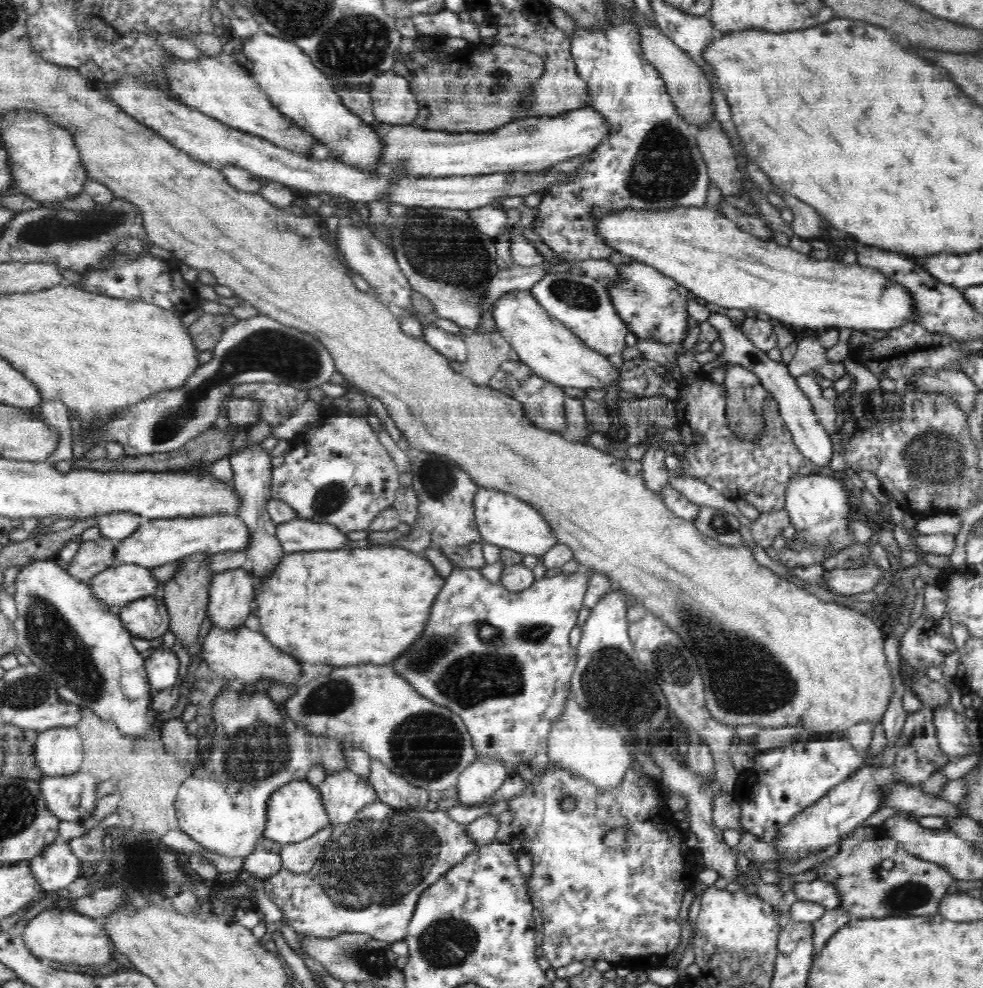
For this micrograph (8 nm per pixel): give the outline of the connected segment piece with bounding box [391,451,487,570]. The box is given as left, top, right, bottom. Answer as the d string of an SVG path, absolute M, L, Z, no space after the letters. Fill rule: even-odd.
M432 452L412 454L412 490L416 492L418 518L404 540L391 547L404 548L408 552L424 556L428 550L442 551L454 568L482 569L487 564L483 558L484 539L479 533L473 503L479 486L471 476L447 457Z

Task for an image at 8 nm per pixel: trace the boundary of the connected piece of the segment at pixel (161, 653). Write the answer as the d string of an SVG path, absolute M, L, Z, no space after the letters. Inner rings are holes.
M163 645L145 654L144 666L152 692L174 687L178 678L178 657Z

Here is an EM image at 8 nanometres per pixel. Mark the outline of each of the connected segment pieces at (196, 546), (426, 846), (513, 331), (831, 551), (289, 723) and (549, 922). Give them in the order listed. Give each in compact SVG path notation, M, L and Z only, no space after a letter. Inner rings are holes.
M218 514L218 516L176 516L172 518L156 518L144 520L142 524L128 538L117 545L113 554L113 567L122 566L126 563L134 563L139 566L154 570L156 566L162 566L168 562L179 560L193 553L210 553L212 555L222 552L247 551L251 542L250 531L244 525L244 521L237 516Z
M374 800L350 823L332 828L330 838L308 872L300 874L283 868L274 876L263 878L265 895L281 910L283 920L294 932L305 936L334 938L338 934L357 932L384 942L405 940L419 896L476 847L468 835L468 826L451 820L439 808L435 811L395 808Z
M530 289L510 291L504 293L494 305L492 318L496 322L497 331L503 336L507 344L518 353L519 360L526 362L532 372L546 381L558 386L574 386L574 388L604 388L606 384L614 384L618 378L618 368L608 362L608 356L596 353L588 348L564 323L549 315L530 293Z
M809 473L808 476L794 476L788 480L785 489L785 510L789 514L789 522L801 534L804 541L812 545L814 541L828 541L828 559L850 548L856 543L850 530L850 501L848 491L842 479L828 477L821 473Z
M231 683L231 685L223 691L223 694L212 702L211 714L215 721L216 732L214 732L214 736L211 736L211 743L208 744L210 750L206 750L208 754L206 754L206 758L204 758L204 764L198 766L198 768L180 784L175 802L176 816L180 830L188 834L190 838L196 840L198 844L202 844L209 852L220 854L220 856L228 856L228 858L234 858L234 856L246 857L255 850L255 846L258 845L258 840L263 837L264 830L266 830L267 827L268 799L271 798L272 792L276 791L277 788L283 787L285 784L291 783L292 781L307 780L306 774L310 772L310 768L314 768L314 766L318 766L318 764L322 764L322 768L324 768L327 775L329 773L340 772L341 769L346 769L348 766L346 757L344 757L344 751L342 751L342 741L324 738L322 736L312 736L311 732L303 728L303 725L296 724L294 720L291 720L287 712L283 710L283 708L279 708L278 702L270 700L268 695L266 695L266 690L260 693L246 695L243 693L245 687L246 686L240 685L234 686L234 684Z
M558 764L550 766L546 774L536 776L522 796L510 799L510 810L516 814L512 822L514 834L520 834L521 848L530 850L534 863L527 889L542 922L543 936L539 944L543 957L554 969L586 958L592 962L606 960L614 967L632 971L649 971L663 966L666 956L680 944L682 923L678 918L682 896L697 881L698 865L687 842L694 840L693 835L690 830L678 830L678 821L670 816L669 808L666 822L665 800L660 798L660 790L652 778L640 780L634 770L626 772L616 788L602 789ZM565 796L577 799L572 812L566 813L560 807ZM614 828L627 830L626 842L620 848L606 848L604 835Z

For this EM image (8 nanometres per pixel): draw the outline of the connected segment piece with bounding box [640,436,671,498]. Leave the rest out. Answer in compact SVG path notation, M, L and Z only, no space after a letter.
M654 436L642 442L647 443L648 446L640 461L643 466L643 480L646 481L647 488L650 488L652 492L662 498L662 490L668 486L671 473L664 465L665 454L663 448L652 443L653 439Z

